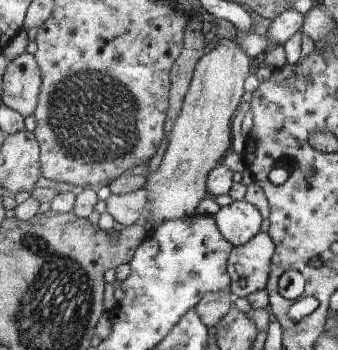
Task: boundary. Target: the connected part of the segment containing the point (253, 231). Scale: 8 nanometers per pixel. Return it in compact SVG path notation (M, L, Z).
M245 200L221 206L213 216L222 236L234 246L246 244L261 231L261 213Z

